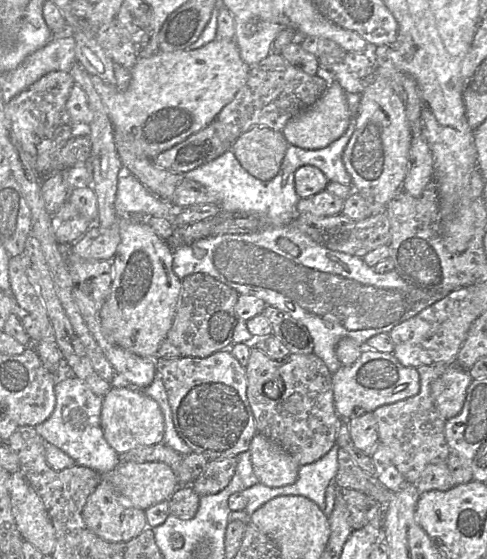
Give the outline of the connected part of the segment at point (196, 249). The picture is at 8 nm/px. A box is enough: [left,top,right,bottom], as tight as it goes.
[173,93,443,373]

